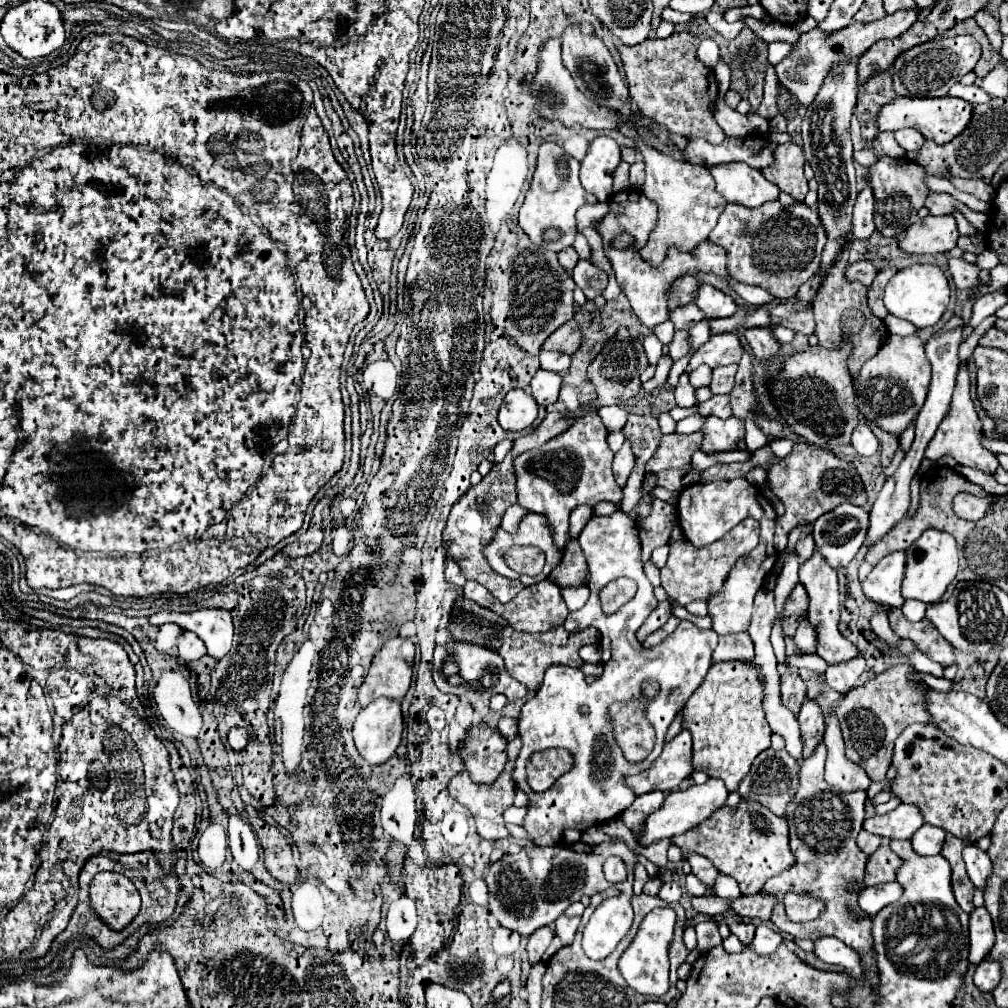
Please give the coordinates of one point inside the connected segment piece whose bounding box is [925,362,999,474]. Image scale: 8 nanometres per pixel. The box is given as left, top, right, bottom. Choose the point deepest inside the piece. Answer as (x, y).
(960, 435)

